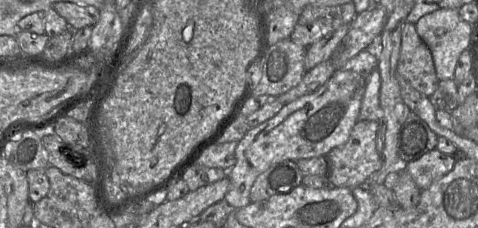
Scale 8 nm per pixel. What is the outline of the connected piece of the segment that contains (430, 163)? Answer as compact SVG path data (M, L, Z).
M434 149L419 159L409 162L406 171L413 178L417 187L424 190L448 174L454 168L455 163L456 161L451 155Z

